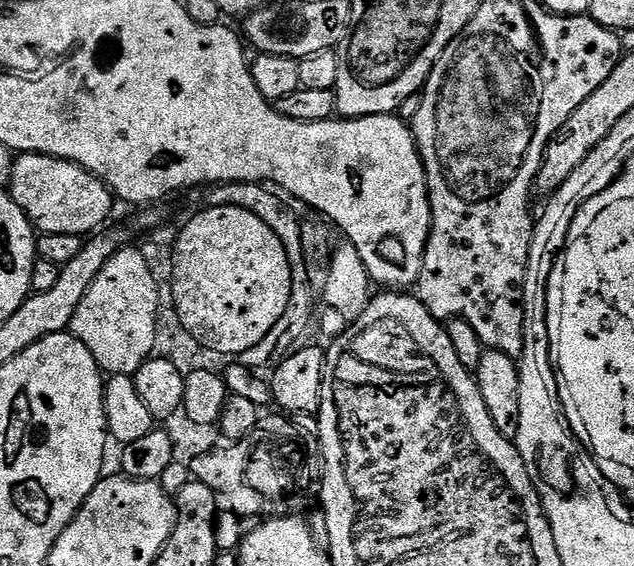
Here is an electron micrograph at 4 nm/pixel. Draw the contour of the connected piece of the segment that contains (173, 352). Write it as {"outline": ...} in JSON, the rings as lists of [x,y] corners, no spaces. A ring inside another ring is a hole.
{"outline":[[[153,240],[140,247],[140,252],[149,266],[151,276],[155,280],[158,290],[159,308],[156,314],[156,336],[152,355],[165,358],[167,362],[172,362],[184,375],[194,371],[209,370],[211,373],[221,374],[229,363],[229,358],[220,351],[211,351],[203,343],[198,342],[193,334],[189,334],[181,324],[180,316],[175,310],[172,292],[173,264],[169,250],[163,246],[158,246]]]}

